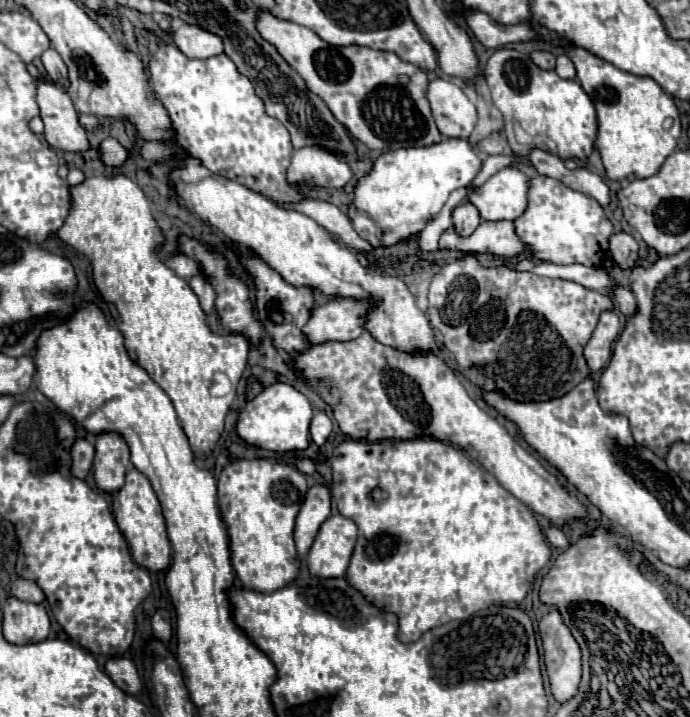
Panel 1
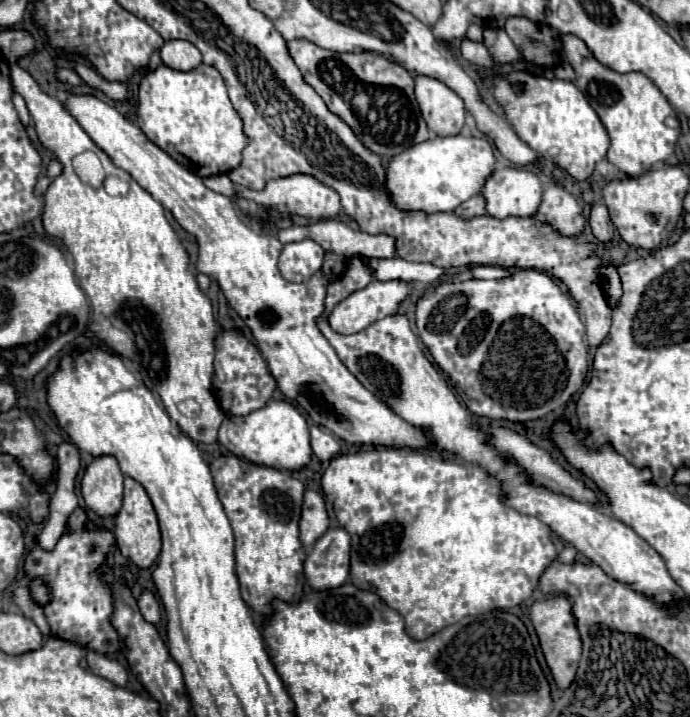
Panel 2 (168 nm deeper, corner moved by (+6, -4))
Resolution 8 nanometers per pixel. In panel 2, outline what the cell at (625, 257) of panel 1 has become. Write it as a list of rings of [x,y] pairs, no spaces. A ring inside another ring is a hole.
[[[591,204],[591,214],[589,214],[589,226],[599,242],[607,242],[613,236],[613,224],[607,214],[605,204]]]

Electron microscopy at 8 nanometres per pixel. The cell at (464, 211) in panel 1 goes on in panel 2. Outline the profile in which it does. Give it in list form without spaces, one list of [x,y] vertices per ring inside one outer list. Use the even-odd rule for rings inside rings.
[[[477,194],[477,196],[469,198],[467,202],[463,202],[455,212],[459,216],[481,216],[481,214],[485,214],[485,198]]]

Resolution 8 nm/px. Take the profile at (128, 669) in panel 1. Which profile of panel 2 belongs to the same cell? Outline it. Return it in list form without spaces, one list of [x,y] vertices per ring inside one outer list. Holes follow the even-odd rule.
[[[87,652],[87,664],[93,674],[113,680],[113,684],[121,684],[121,686],[127,684],[127,672],[117,660],[105,658],[103,654],[97,654],[97,652]]]

